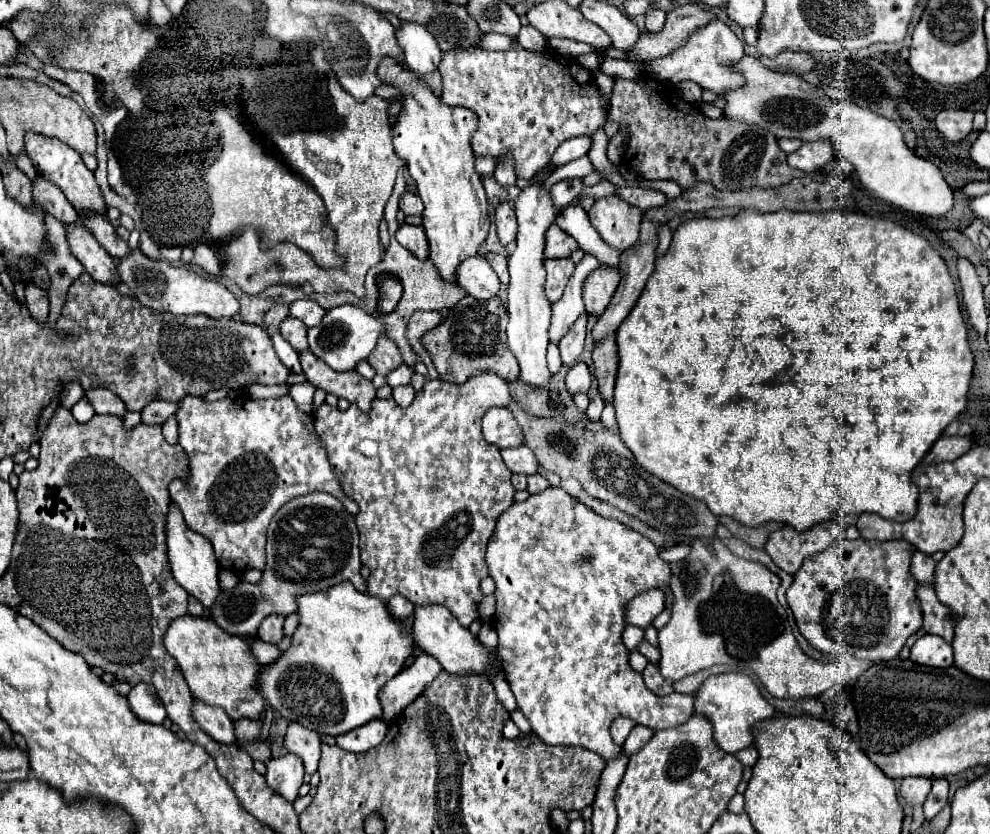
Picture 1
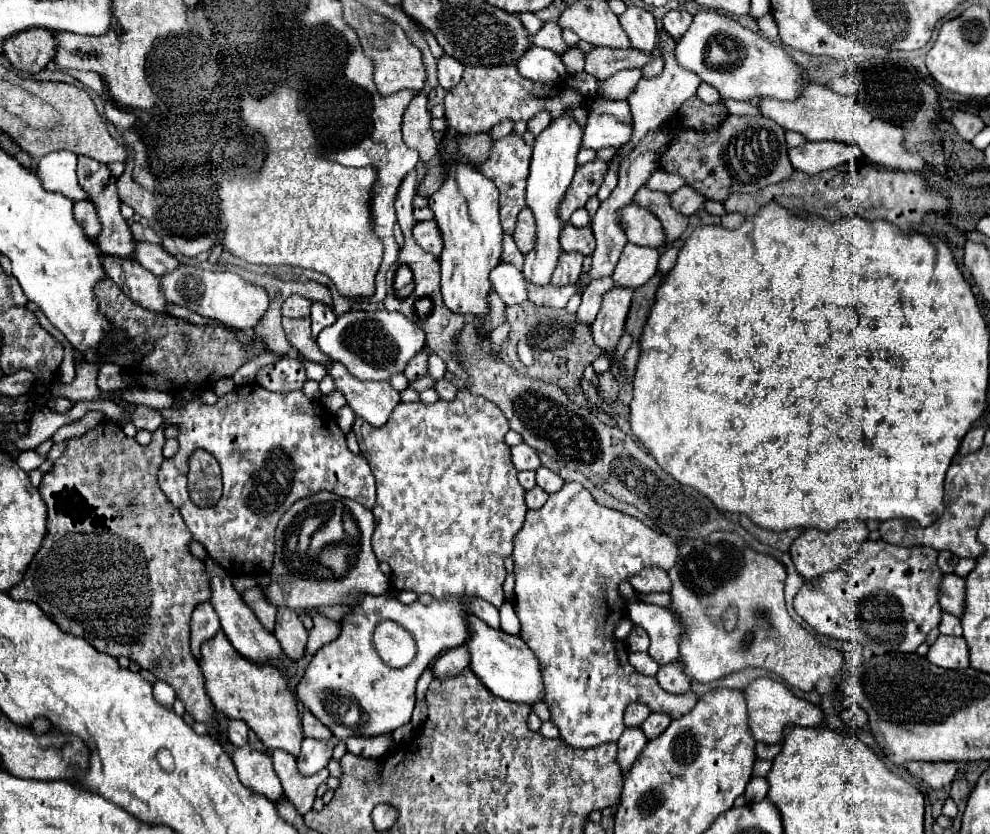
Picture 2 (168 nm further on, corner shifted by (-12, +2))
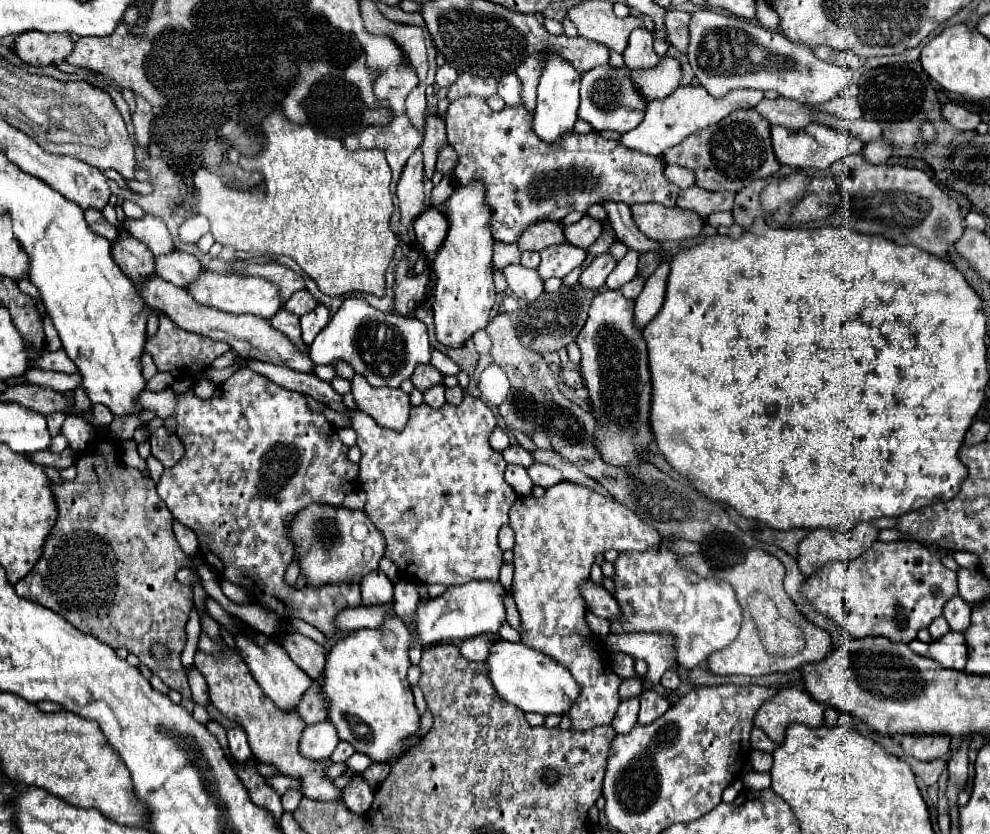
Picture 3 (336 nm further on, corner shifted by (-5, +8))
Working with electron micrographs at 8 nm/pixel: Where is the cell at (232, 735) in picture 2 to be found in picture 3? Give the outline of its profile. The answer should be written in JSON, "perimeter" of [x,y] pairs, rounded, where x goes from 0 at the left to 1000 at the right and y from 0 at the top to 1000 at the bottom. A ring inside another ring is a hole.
{"perimeter":[[[237,872],[237,874],[231,874],[229,876],[229,886],[231,886],[231,896],[233,896],[233,905],[237,908],[237,912],[241,917],[247,917],[252,912],[256,912],[256,903],[252,898],[252,891],[249,891],[249,881],[243,872]]]}

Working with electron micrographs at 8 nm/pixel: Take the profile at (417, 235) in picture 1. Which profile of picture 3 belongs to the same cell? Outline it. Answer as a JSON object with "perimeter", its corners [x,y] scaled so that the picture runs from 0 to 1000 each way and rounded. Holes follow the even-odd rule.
{"perimeter":[[[439,248],[429,251],[419,265],[419,282],[429,303],[439,303],[447,294],[452,277],[454,277],[454,265],[449,255],[445,255]]]}

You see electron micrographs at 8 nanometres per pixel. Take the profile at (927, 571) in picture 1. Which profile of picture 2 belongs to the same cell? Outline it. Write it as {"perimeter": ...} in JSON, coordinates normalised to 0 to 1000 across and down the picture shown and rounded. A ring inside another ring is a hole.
{"perimeter":[[[954,687],[947,701],[947,718],[954,733],[962,733],[970,740],[970,728],[974,728],[974,694],[964,687]]]}

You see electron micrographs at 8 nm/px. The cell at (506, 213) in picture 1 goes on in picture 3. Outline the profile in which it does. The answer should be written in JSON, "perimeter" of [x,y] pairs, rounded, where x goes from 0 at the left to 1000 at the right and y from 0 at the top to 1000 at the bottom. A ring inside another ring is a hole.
{"perimeter":[[[544,265],[542,270],[530,275],[530,282],[526,282],[522,294],[526,301],[548,301],[551,296],[567,291],[571,291],[569,270],[561,265]]]}

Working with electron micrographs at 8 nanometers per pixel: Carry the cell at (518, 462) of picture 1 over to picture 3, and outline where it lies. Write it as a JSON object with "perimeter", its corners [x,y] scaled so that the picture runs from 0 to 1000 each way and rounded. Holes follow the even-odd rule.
{"perimeter":[[[516,534],[508,541],[508,548],[512,555],[520,555],[526,560],[534,560],[538,555],[538,548],[534,541],[530,541],[526,534]]]}

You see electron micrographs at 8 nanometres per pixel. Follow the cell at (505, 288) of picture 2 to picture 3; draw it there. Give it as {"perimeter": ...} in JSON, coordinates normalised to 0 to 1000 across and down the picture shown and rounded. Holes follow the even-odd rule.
{"perimeter":[[[514,318],[508,325],[514,347],[530,361],[540,361],[548,351],[548,335],[540,323],[532,323],[528,318]]]}

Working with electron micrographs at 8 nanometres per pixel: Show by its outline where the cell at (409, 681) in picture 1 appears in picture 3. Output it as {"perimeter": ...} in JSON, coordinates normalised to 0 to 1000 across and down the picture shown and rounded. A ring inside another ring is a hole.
{"perimeter":[[[488,759],[488,761],[482,761],[482,764],[474,764],[470,766],[464,778],[468,783],[470,790],[474,793],[490,793],[496,783],[496,773],[506,769],[506,761],[504,759]]]}

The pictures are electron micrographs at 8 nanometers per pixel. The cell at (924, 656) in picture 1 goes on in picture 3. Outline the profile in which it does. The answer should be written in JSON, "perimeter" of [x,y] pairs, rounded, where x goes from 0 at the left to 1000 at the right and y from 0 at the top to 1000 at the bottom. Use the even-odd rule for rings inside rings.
{"perimeter":[[[957,759],[955,764],[951,764],[951,769],[938,771],[938,783],[940,790],[948,793],[951,797],[959,800],[959,802],[967,802],[973,805],[975,795],[977,795],[977,769],[973,759]]]}

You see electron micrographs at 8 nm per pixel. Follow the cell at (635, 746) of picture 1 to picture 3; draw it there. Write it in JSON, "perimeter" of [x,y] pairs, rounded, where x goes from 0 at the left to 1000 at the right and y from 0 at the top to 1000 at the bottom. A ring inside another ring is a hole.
{"perimeter":[[[652,829],[647,833],[647,850],[645,850],[645,867],[647,869],[654,869],[654,867],[660,867],[664,860],[668,860],[674,850],[676,850],[676,841],[662,831],[662,829]]]}

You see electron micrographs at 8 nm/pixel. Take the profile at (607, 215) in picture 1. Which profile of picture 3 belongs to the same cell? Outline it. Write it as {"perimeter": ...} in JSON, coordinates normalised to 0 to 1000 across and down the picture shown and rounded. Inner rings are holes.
{"perimeter":[[[652,243],[639,246],[637,253],[643,272],[664,291],[702,287],[708,282],[712,270],[712,260],[684,246],[672,248],[666,243]]]}

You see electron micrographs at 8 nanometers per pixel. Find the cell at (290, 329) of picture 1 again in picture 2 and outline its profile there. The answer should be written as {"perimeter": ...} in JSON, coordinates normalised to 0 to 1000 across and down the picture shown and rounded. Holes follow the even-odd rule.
{"perimeter":[[[305,380],[305,382],[285,382],[285,390],[287,390],[287,397],[289,397],[289,404],[291,404],[293,414],[303,426],[307,426],[309,430],[319,433],[319,435],[331,435],[333,428],[329,428],[323,421],[323,416],[319,414],[319,409],[315,404],[313,382],[311,380]]]}

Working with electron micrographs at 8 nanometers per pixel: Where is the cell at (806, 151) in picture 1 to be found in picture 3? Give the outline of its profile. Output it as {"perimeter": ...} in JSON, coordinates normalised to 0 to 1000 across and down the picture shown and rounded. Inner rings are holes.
{"perimeter":[[[829,147],[815,150],[807,157],[797,157],[795,152],[789,152],[789,150],[779,150],[779,171],[787,195],[799,198],[799,200],[811,200],[811,203],[823,200],[823,198],[839,198],[845,191],[869,183],[872,176],[872,169],[862,159],[837,152],[837,150],[829,150]]]}

